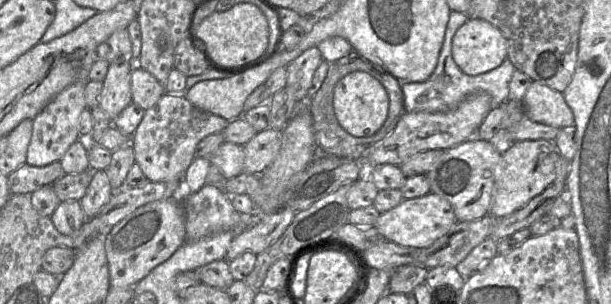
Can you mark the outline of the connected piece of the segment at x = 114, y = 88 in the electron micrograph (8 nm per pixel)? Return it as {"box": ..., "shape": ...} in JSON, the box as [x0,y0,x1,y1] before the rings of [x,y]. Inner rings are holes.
{"box":[98,62,135,121],"shape":[[[134,62],[109,63],[98,106],[111,121],[132,103],[131,72],[135,66]]]}

